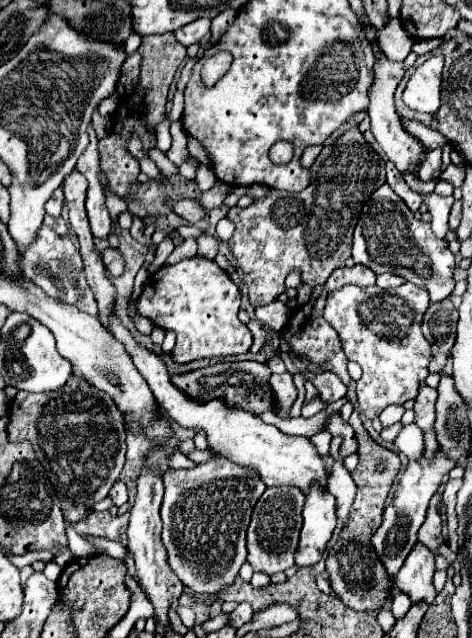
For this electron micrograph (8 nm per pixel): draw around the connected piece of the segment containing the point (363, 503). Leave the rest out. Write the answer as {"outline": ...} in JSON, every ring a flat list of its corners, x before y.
{"outline":[[353,411,353,415,347,421,355,429,355,439,359,443,359,465,355,471,351,471,351,477,357,485,355,501,349,509,349,517,345,527,341,529,337,541,329,549,327,555,327,575,333,593,351,609,355,611,379,611,391,601,391,589,393,589,393,577,387,573,385,565,379,561,379,555,375,553,371,545,371,537,381,525,381,513,385,507,387,493,393,485,393,479,401,467,399,455,377,445,369,433,365,431,359,413]]}

